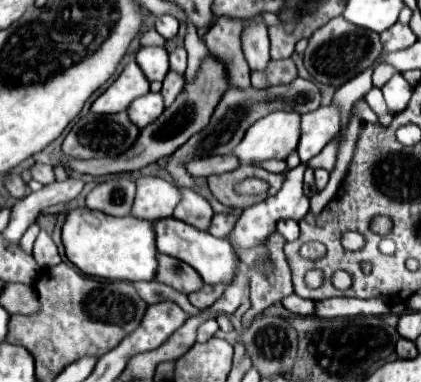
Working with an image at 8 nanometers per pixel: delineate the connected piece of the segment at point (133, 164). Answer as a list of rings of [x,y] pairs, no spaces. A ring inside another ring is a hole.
[[[212,55],[202,63],[196,79],[192,83],[188,83],[184,87],[184,93],[180,93],[180,97],[172,103],[172,107],[168,107],[152,125],[140,129],[138,139],[134,141],[134,145],[116,155],[116,157],[104,157],[104,159],[88,159],[88,161],[80,161],[80,159],[72,159],[66,161],[66,167],[70,167],[76,173],[88,173],[88,175],[110,175],[110,173],[128,173],[128,171],[138,171],[150,163],[156,163],[164,157],[170,157],[180,145],[184,145],[194,133],[198,133],[200,129],[204,129],[212,117],[212,111],[216,107],[216,103],[220,101],[220,97],[224,95],[224,91],[228,89],[228,77],[226,77],[226,69],[220,61],[216,61]]]

